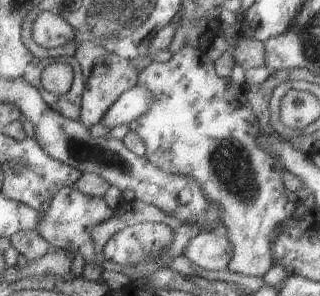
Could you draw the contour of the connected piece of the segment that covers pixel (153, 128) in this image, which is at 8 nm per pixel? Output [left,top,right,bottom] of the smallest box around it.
[127,45,296,276]

